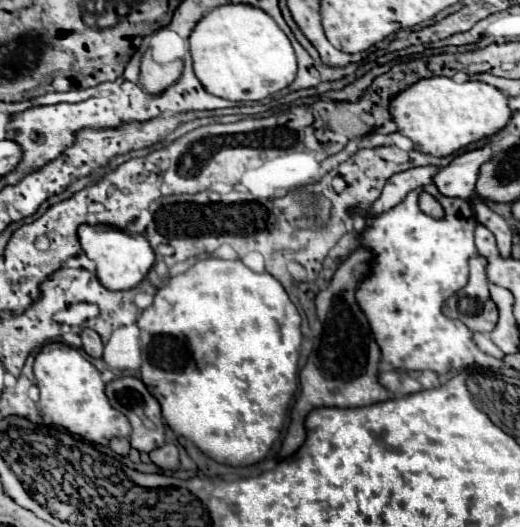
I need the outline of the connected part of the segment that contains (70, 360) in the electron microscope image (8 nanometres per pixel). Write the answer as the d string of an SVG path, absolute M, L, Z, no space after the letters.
M61 341L47 343L35 357L33 373L41 391L39 411L47 415L53 425L65 427L69 433L97 445L109 445L113 437L129 437L129 419L109 405L101 373L75 347L69 347Z

